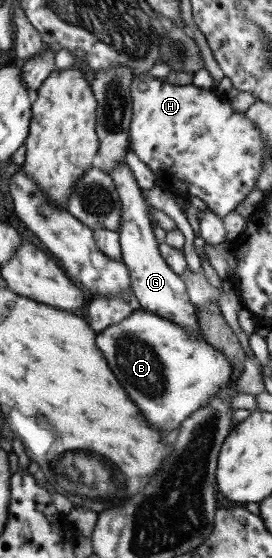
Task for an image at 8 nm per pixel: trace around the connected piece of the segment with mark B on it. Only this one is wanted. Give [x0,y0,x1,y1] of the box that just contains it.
[97,308,234,431]

